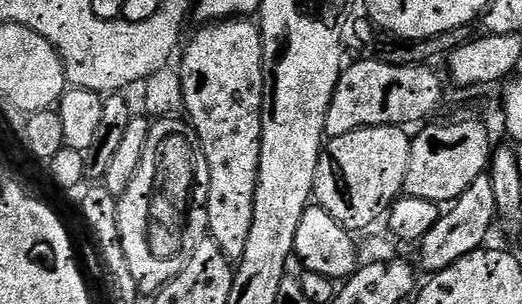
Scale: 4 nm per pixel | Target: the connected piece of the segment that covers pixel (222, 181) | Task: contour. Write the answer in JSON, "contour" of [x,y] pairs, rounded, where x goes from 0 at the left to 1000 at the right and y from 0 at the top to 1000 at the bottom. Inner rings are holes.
{"contour":[[[467,56],[441,59],[420,72],[404,72],[383,89],[387,99],[372,118],[352,155],[345,181],[347,217],[343,240],[349,270],[349,303],[354,319],[352,372],[358,378],[358,398],[370,428],[381,447],[389,474],[389,500],[397,513],[397,553],[400,556],[400,766],[398,780],[408,783],[420,816],[443,855],[460,855],[466,842],[466,816],[473,816],[473,763],[481,763],[481,724],[485,720],[485,661],[492,628],[492,582],[496,579],[496,526],[500,523],[500,359],[508,326],[508,240],[504,237],[504,145],[500,141],[500,89],[490,69],[471,66]]]}

